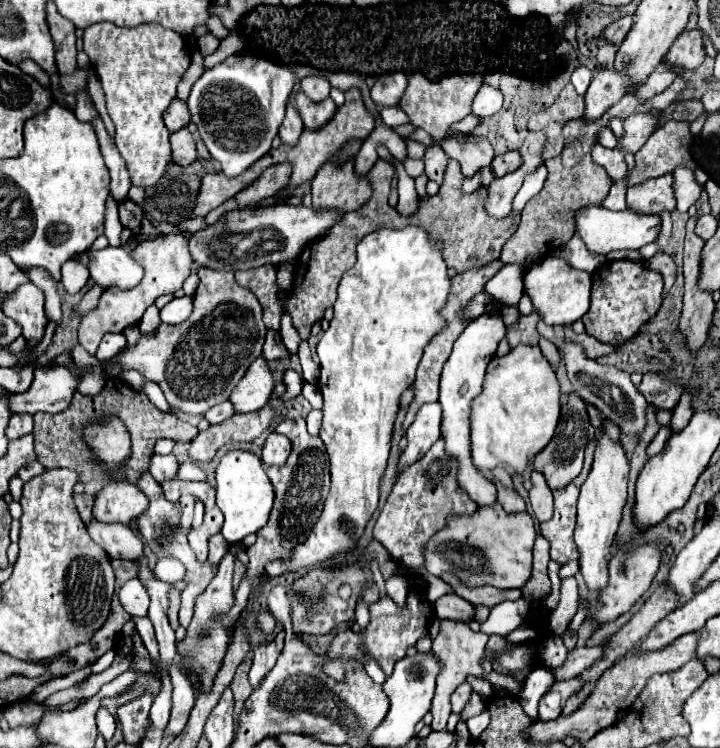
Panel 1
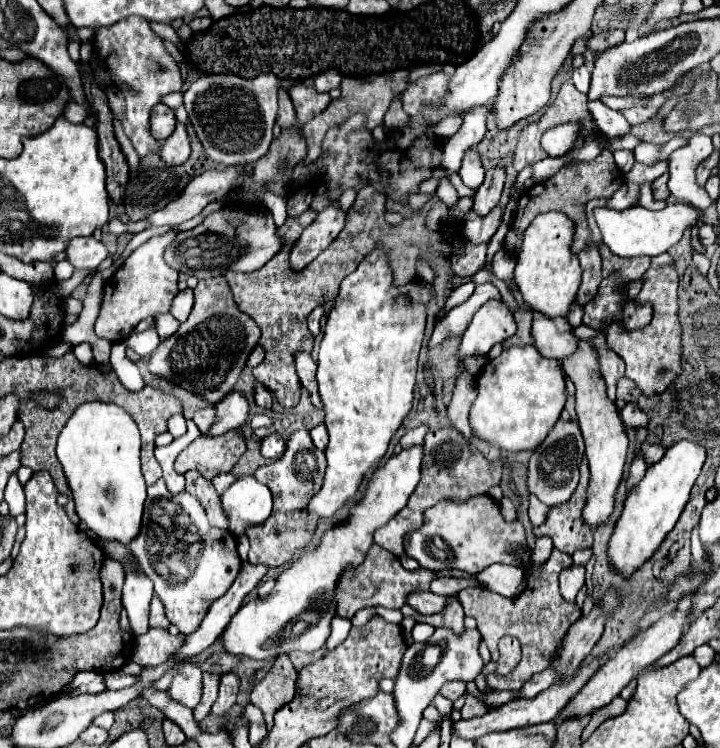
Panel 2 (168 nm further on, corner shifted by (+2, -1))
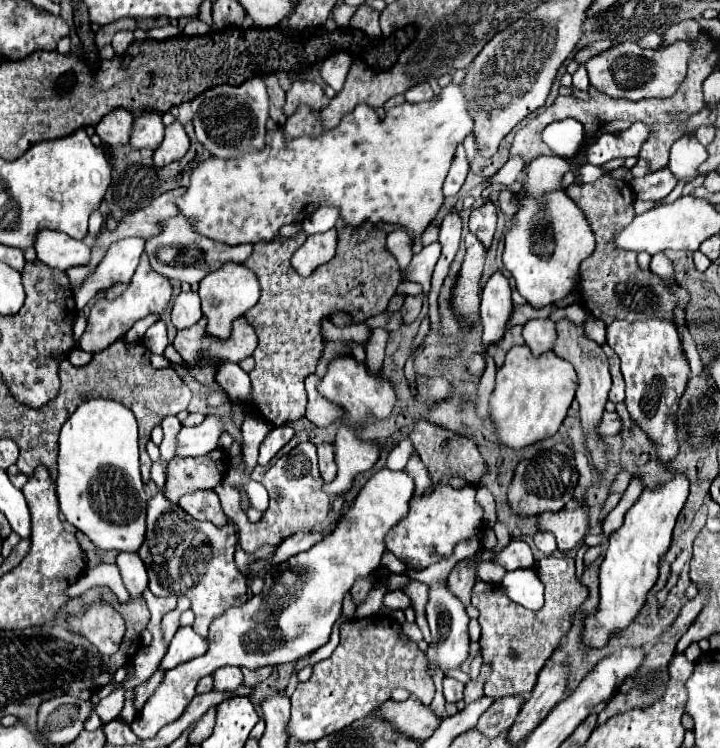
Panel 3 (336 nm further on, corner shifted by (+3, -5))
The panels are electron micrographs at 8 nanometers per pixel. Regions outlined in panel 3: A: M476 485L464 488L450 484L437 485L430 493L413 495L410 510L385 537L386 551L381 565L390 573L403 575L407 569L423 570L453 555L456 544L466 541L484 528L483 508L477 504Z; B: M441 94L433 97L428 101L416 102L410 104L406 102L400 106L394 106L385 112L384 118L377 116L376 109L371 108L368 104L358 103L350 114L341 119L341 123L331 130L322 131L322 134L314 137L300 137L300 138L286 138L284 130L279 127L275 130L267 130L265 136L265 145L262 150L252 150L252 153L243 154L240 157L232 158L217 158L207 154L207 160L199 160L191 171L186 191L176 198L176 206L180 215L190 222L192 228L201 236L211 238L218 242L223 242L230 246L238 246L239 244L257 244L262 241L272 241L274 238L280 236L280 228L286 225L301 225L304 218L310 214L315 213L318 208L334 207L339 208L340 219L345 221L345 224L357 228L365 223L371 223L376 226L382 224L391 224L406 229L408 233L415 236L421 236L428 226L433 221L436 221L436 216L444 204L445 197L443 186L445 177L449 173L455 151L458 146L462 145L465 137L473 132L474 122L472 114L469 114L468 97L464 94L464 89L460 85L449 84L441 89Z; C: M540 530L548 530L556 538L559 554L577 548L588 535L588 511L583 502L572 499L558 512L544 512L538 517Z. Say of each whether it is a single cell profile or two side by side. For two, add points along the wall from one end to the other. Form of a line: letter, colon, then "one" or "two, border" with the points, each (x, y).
A: two, border (386, 549), (389, 549), (408, 568)
B: one
C: one

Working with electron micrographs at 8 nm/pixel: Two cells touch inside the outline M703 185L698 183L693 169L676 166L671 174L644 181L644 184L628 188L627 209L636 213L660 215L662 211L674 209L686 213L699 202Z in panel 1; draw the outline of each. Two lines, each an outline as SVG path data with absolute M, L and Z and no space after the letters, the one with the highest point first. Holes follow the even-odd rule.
M676 166L671 173L673 175L673 197L677 202L677 211L686 213L691 206L699 202L703 185L698 183L693 169L689 166Z
M665 174L644 181L644 184L636 185L635 188L628 188L625 196L627 209L652 215L660 215L665 210L672 212L677 209L672 184L673 175Z

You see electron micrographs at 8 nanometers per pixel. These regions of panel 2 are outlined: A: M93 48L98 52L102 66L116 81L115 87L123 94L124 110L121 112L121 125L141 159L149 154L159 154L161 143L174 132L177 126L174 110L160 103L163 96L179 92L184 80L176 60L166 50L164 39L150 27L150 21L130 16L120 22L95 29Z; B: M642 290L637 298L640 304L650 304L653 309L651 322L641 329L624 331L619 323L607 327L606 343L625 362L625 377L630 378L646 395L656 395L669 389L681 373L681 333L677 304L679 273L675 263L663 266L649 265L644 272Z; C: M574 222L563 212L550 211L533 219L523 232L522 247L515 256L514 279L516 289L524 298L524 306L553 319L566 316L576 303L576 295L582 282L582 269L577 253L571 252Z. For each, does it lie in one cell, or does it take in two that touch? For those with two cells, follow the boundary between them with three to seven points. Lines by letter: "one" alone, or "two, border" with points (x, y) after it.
A: two, border (159, 103), (151, 110), (149, 115), (149, 129), (150, 133), (160, 143)
B: one
C: one

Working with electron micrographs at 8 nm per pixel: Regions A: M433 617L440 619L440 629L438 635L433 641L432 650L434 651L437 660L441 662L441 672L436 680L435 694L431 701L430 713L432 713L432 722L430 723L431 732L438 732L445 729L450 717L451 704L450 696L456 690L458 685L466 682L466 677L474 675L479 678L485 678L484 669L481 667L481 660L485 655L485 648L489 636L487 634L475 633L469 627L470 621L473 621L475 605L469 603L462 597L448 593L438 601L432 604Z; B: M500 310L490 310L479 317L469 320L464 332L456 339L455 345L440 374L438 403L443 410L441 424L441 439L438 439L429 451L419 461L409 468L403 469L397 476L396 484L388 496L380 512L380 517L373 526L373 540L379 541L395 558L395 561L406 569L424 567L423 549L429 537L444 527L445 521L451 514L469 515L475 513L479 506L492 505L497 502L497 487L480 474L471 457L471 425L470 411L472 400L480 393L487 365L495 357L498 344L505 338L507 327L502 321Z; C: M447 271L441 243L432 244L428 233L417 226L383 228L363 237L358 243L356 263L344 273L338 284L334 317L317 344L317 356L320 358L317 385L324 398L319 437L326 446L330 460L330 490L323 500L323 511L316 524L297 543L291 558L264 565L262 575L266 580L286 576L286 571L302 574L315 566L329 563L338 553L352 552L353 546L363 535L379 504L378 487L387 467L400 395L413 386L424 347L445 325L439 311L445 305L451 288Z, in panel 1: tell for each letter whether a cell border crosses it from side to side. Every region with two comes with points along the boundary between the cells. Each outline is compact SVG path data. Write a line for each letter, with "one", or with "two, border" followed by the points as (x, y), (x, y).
A: two, border (440, 620), (462, 620), (468, 623)
B: two, border (441, 439), (446, 451), (457, 461), (458, 483), (479, 505)
C: one

